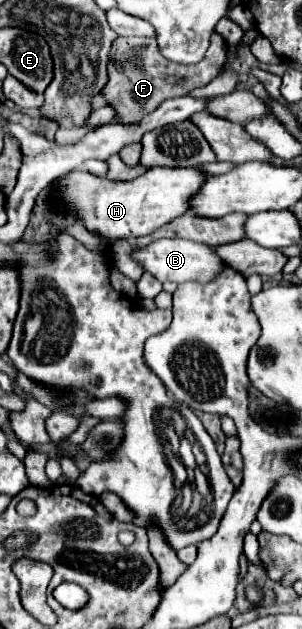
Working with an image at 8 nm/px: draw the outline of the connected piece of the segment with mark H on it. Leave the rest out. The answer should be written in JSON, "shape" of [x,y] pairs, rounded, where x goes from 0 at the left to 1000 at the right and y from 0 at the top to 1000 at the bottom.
{"shape":[[[510,266],[437,288],[364,288],[278,272],[232,272],[185,291],[192,313],[232,335],[258,339],[258,348],[291,367],[384,380],[450,380],[497,374],[583,345],[603,345],[629,332],[629,313],[662,304],[689,278],[662,266],[550,269]]]}

